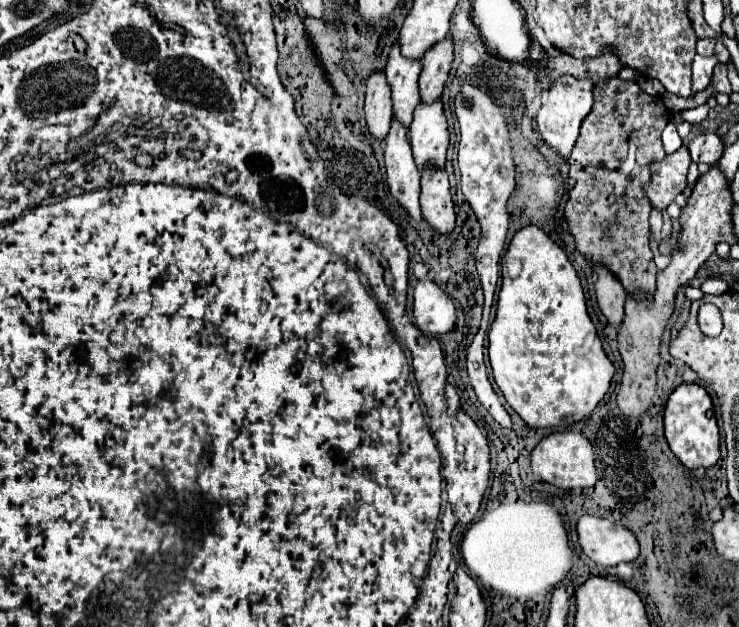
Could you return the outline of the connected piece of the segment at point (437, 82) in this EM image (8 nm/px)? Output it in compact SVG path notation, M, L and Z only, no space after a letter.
M451 37L443 39L433 47L433 51L427 51L421 59L423 69L419 77L419 91L421 91L421 103L435 103L441 93L443 85L447 81L449 69L453 61L453 43Z

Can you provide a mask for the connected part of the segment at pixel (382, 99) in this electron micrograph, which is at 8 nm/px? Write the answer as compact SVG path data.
M373 73L367 81L367 95L365 95L365 121L369 133L385 143L391 123L393 123L393 111L391 111L391 95L389 85L385 83L385 73Z

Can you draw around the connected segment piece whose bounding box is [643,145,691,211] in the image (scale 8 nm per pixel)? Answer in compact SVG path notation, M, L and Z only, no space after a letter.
M685 145L675 153L667 155L663 161L651 163L651 181L643 187L643 191L649 197L653 209L665 211L669 203L675 201L677 195L681 195L687 185L689 165L691 157Z

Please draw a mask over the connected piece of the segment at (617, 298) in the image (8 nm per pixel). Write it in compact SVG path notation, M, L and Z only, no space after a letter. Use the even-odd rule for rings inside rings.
M603 267L595 269L597 273L597 281L595 281L595 293L597 293L597 303L601 313L607 317L607 321L613 327L621 327L623 323L623 307L625 307L625 299L627 295L623 293L619 279L609 275Z

